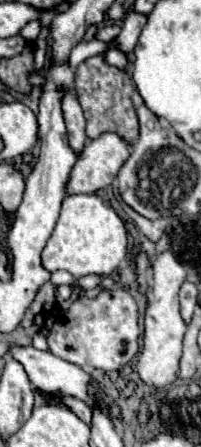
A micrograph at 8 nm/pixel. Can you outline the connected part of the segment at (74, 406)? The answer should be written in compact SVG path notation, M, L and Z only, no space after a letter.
M62 398L62 402L64 402L78 418L82 418L88 426L92 424L92 410L90 410L84 402L78 402L76 398Z

